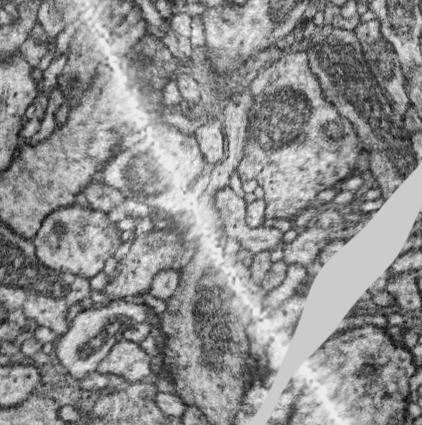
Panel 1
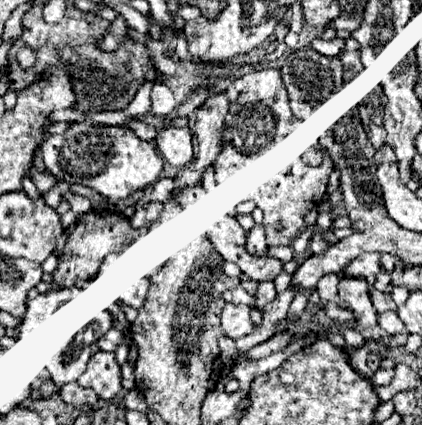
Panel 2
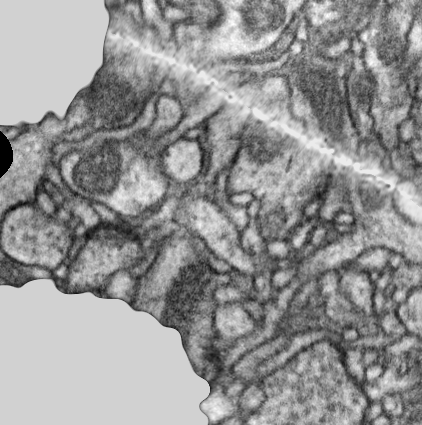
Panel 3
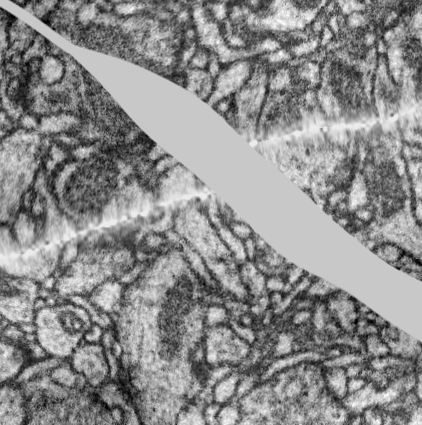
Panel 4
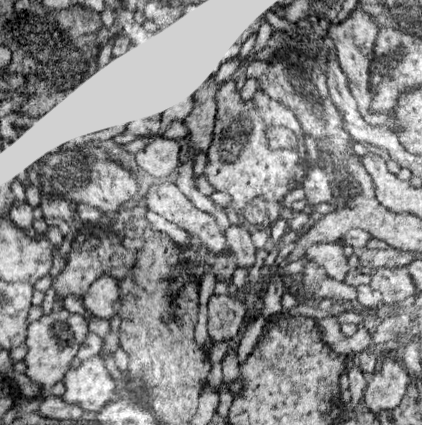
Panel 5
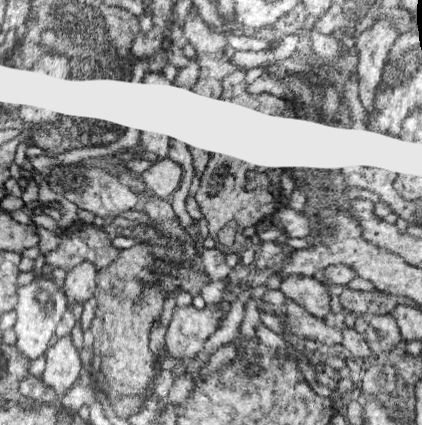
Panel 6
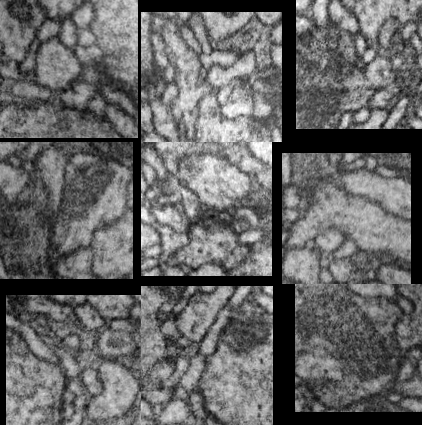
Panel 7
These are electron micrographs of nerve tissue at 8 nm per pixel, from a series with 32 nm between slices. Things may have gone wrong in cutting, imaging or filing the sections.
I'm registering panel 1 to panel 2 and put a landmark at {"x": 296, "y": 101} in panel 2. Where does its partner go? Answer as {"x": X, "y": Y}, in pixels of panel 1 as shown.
{"x": 324, "y": 85}

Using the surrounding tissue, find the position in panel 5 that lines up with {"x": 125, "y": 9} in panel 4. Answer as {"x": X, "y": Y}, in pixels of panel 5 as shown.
{"x": 54, "y": 2}

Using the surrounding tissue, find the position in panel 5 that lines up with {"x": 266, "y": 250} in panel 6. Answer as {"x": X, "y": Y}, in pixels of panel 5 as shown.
{"x": 296, "y": 220}

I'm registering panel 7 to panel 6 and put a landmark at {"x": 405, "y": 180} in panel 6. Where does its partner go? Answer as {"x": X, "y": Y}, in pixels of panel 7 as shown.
{"x": 103, "y": 261}

